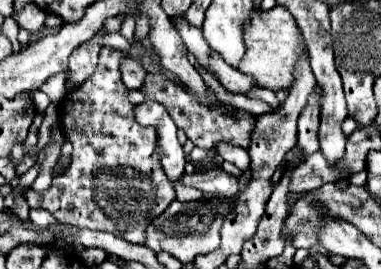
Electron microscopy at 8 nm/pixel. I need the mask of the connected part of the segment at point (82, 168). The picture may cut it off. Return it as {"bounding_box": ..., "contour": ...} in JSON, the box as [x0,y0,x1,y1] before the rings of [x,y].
{"bounding_box":[26,47,174,243],"contour":[[[102,47],[98,67],[92,77],[88,77],[80,85],[80,89],[74,89],[80,91],[80,97],[74,97],[72,93],[64,99],[64,103],[68,103],[68,123],[64,123],[62,127],[66,139],[70,139],[74,145],[72,161],[64,173],[52,179],[50,189],[42,193],[28,189],[26,202],[31,209],[42,208],[50,211],[62,223],[88,227],[94,231],[108,231],[128,243],[144,243],[148,225],[174,201],[174,189],[166,173],[162,173],[158,155],[154,151],[156,129],[140,125],[134,117],[136,105],[130,103],[130,89],[120,79],[120,61],[124,59],[126,55],[122,51]]]}

